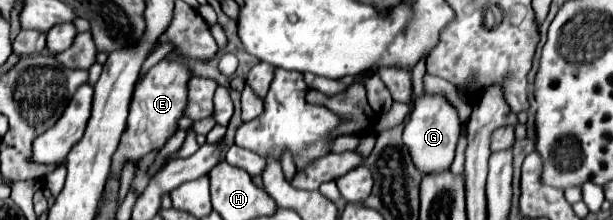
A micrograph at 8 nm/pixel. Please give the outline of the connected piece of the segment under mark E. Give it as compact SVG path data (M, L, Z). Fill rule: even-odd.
M167 56L159 64L155 64L147 72L147 76L137 84L129 106L127 132L123 134L121 144L113 154L111 172L119 174L127 160L137 162L151 150L161 148L167 142L167 138L177 130L177 120L183 116L187 104L187 80L189 80L189 70L183 64L183 60L177 56Z

